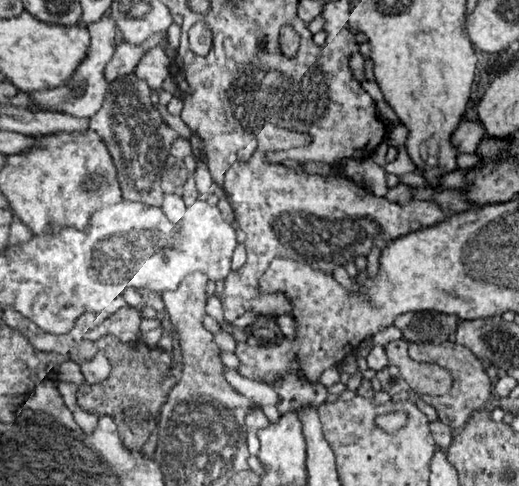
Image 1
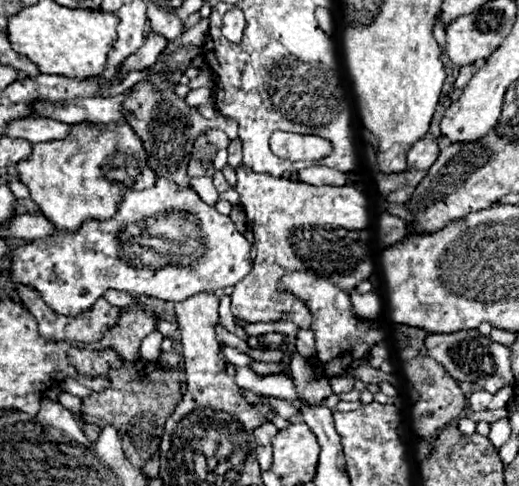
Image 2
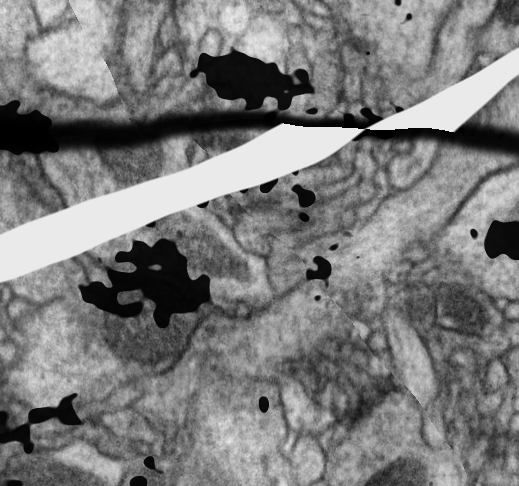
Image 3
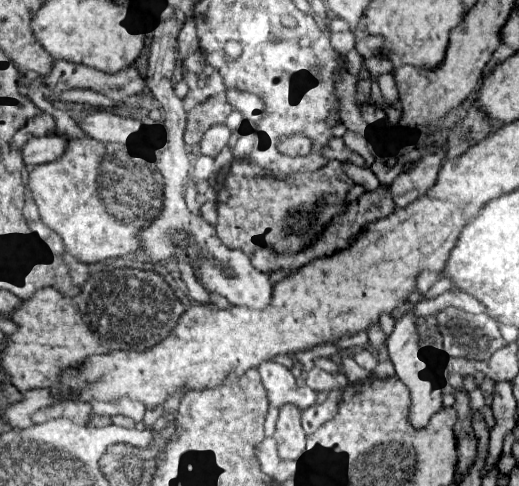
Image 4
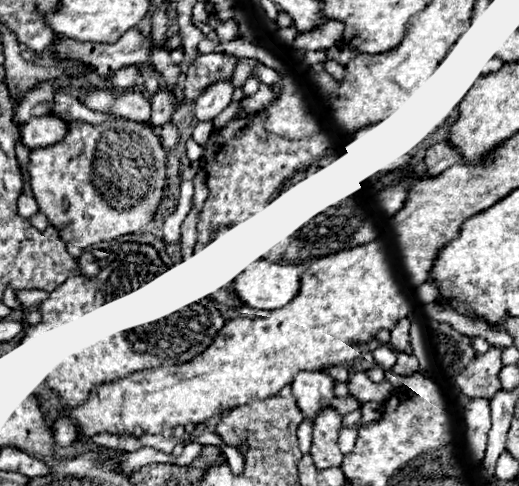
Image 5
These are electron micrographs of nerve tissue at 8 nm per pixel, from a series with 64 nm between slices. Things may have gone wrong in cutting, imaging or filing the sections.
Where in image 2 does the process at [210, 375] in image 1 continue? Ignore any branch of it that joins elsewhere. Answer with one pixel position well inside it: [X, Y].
[207, 452]

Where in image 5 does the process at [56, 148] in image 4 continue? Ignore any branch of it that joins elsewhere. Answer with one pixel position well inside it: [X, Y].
[38, 133]

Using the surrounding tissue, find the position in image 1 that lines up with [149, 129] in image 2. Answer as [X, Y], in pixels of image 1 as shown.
[123, 143]

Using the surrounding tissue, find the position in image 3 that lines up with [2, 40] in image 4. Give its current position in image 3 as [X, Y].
[3, 71]

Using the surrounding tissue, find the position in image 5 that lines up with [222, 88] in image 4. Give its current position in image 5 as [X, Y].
[222, 48]

